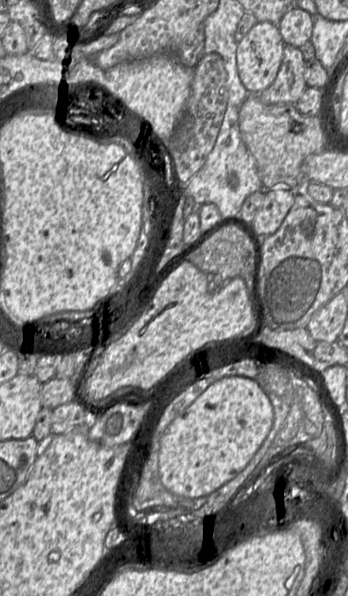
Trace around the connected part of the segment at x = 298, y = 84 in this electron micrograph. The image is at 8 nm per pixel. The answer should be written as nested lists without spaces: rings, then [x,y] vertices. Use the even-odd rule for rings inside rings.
[[[285,44],[275,80],[258,97],[265,104],[296,104],[306,87],[303,54],[299,47]]]

